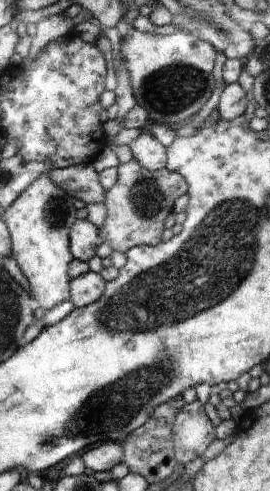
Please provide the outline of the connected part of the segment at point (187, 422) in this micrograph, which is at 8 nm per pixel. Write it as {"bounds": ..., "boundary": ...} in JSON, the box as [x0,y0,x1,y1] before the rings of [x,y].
{"bounds":[173,403,216,466],"boundary":[[[198,403],[178,411],[173,424],[173,447],[178,465],[184,466],[205,453],[216,438],[215,428]]]}

